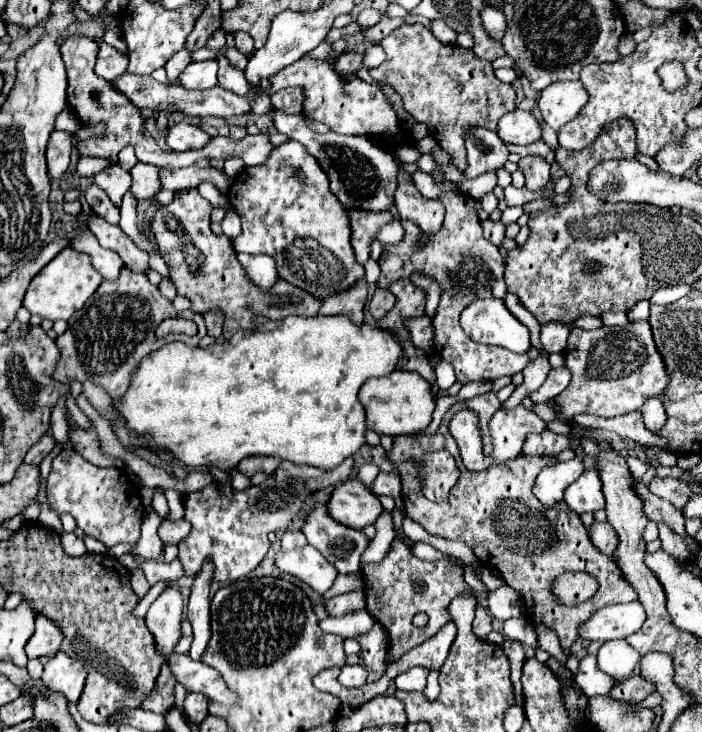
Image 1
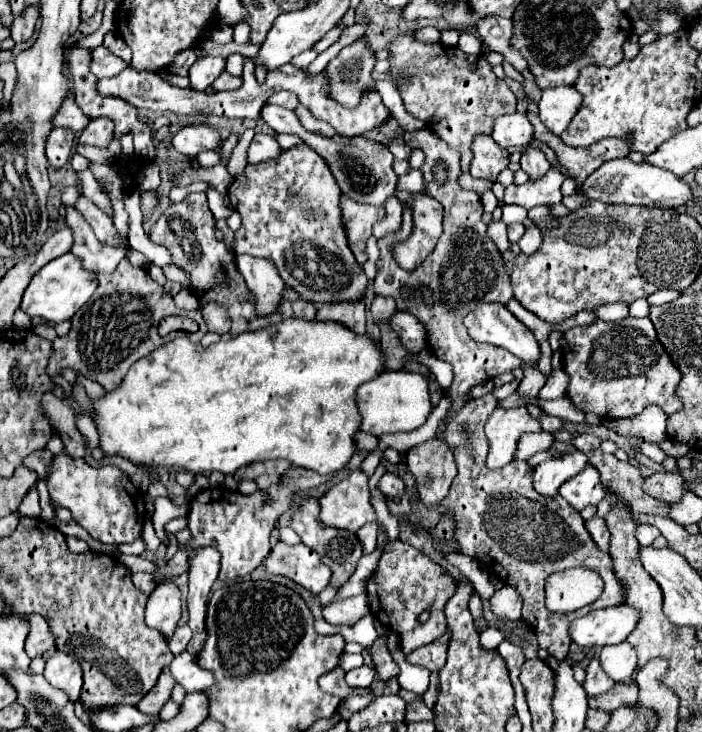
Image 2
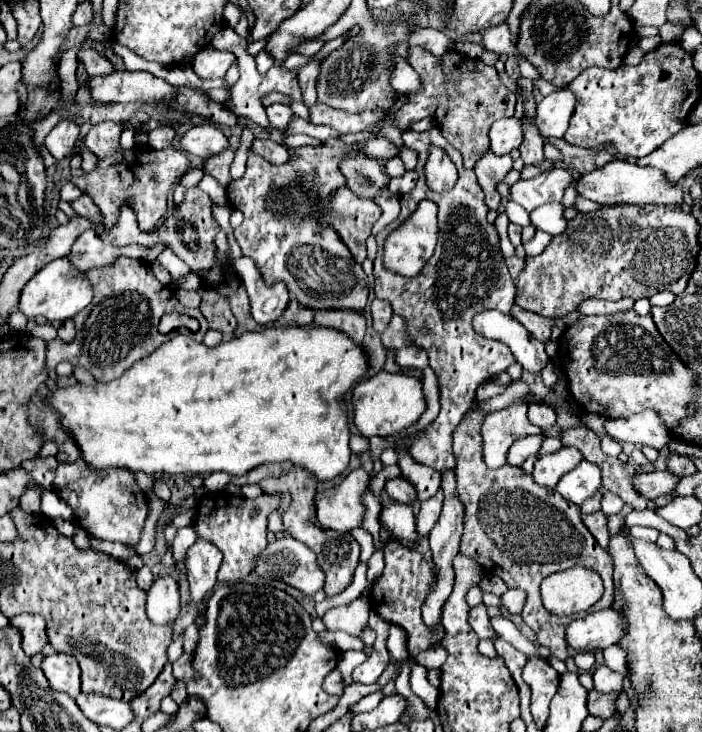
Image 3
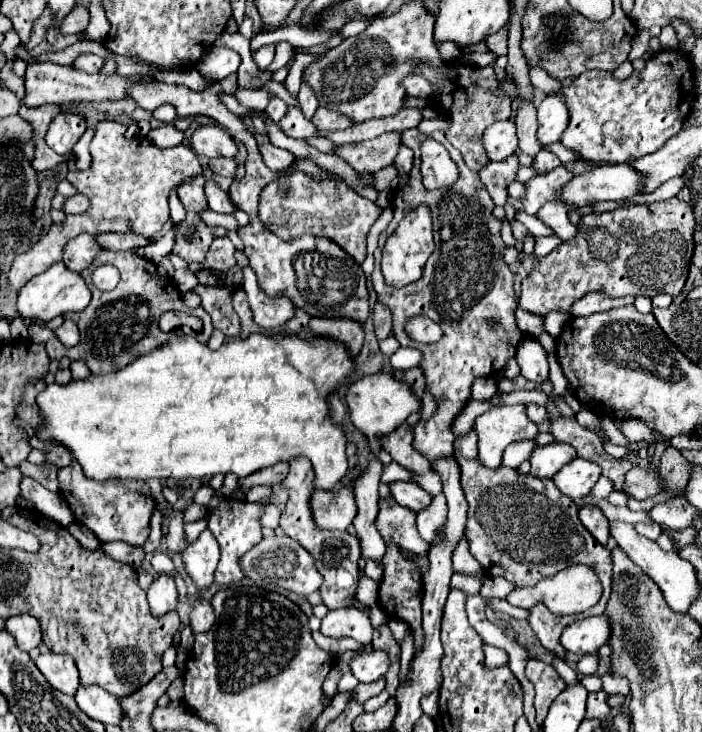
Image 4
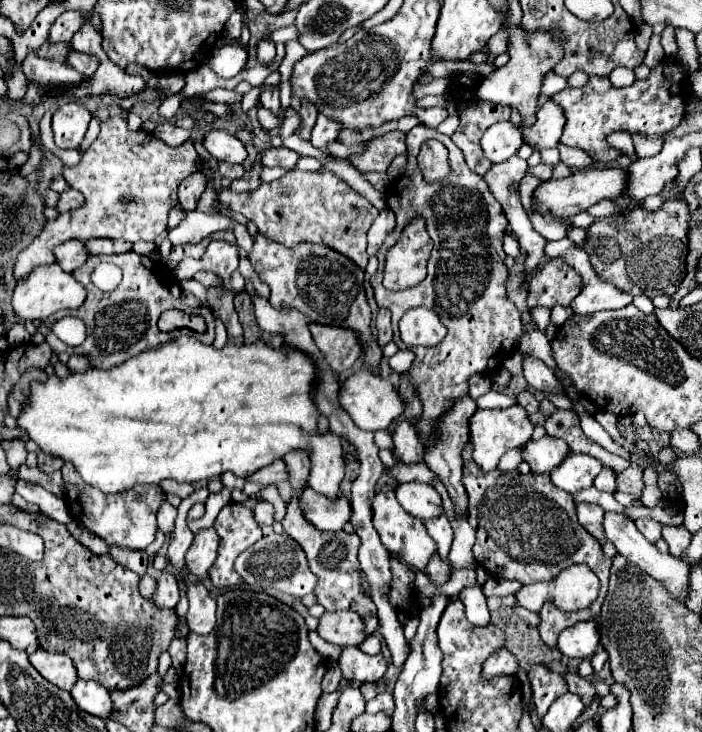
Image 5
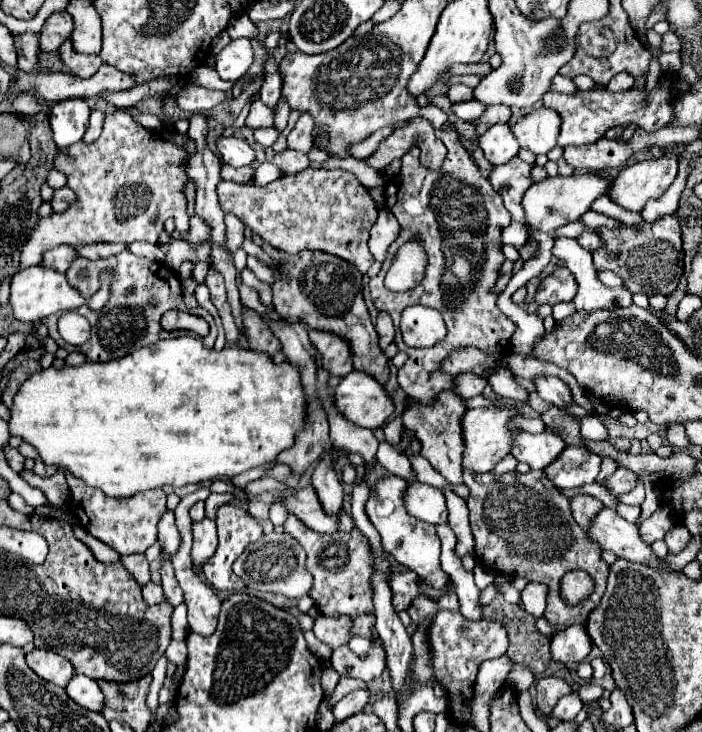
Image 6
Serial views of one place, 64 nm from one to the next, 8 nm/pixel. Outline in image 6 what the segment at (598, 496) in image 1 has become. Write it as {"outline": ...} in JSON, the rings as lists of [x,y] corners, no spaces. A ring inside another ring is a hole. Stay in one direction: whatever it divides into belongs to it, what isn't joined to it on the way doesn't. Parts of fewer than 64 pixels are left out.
{"outline":[[[566,446],[560,458],[544,468],[544,472],[556,488],[572,490],[584,484],[592,484],[600,472],[600,462],[602,458],[586,448]]]}

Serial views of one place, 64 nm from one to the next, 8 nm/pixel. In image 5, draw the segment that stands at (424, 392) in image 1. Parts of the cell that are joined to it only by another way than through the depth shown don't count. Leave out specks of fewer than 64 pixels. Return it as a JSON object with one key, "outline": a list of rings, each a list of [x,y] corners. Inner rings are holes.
{"outline":[[[372,372],[352,374],[346,380],[344,388],[340,390],[340,404],[346,408],[346,412],[352,416],[352,420],[358,428],[370,430],[370,432],[388,430],[390,424],[396,418],[400,418],[404,414],[404,408],[406,408],[406,404],[400,398],[400,392],[390,384],[390,380],[382,378],[382,376],[376,376]]]}

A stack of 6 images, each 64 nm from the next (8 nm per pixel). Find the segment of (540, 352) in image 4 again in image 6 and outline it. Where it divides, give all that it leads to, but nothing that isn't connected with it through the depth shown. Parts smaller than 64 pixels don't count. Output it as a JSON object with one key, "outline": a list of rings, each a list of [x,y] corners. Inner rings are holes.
{"outline":[[[536,376],[532,382],[534,382],[540,398],[544,398],[546,402],[552,402],[558,408],[564,408],[566,404],[572,402],[570,388],[562,380],[558,380],[554,376]]]}

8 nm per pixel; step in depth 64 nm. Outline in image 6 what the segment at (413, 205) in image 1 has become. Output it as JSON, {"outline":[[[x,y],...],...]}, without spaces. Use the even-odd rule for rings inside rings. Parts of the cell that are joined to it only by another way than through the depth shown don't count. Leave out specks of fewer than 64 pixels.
{"outline":[[[412,238],[400,246],[392,266],[386,274],[386,288],[394,292],[404,292],[418,286],[424,278],[426,268],[426,250],[418,238]]]}

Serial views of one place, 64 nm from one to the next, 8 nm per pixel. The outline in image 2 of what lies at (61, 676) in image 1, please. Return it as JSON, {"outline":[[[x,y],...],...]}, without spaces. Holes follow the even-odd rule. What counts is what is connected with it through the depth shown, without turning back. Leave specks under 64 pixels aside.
{"outline":[[[64,652],[52,654],[46,660],[44,678],[50,682],[50,686],[66,692],[72,702],[76,702],[80,698],[82,668],[80,668],[80,664],[72,656],[68,656]]]}

